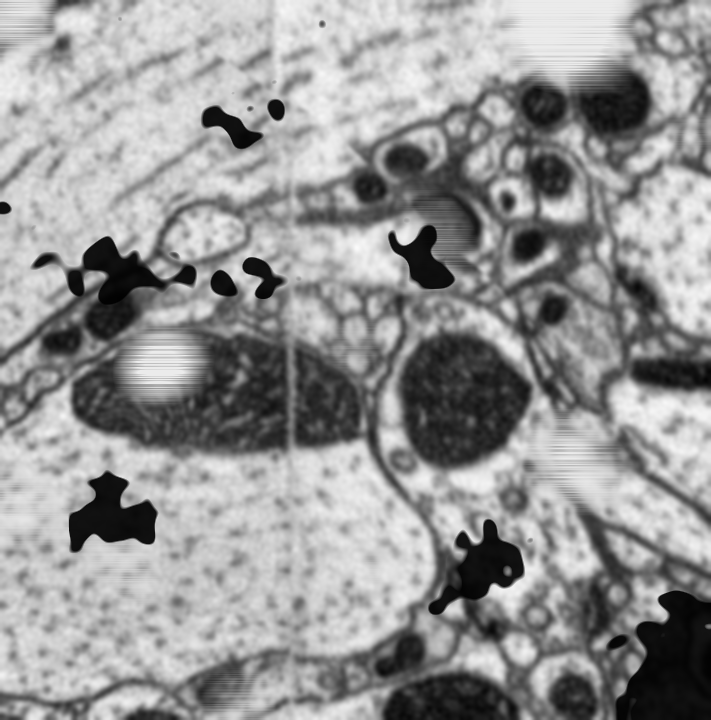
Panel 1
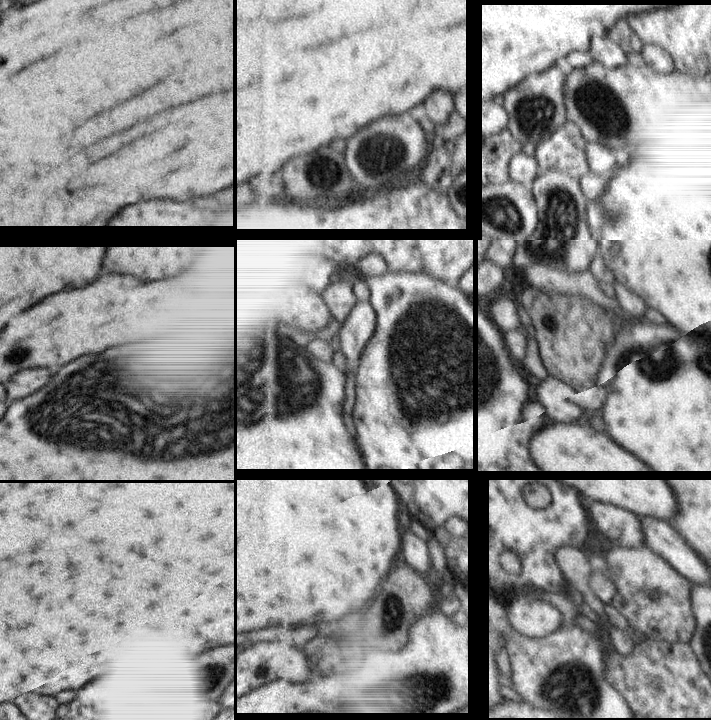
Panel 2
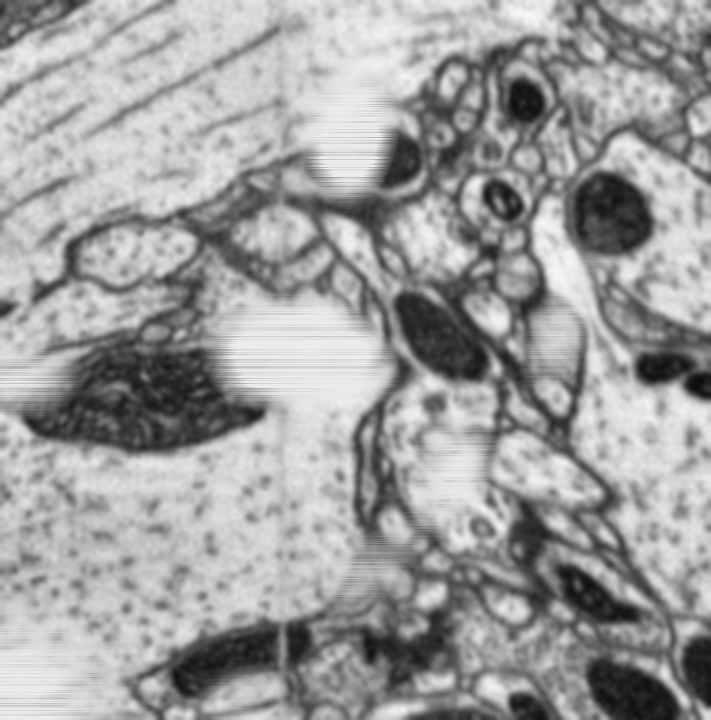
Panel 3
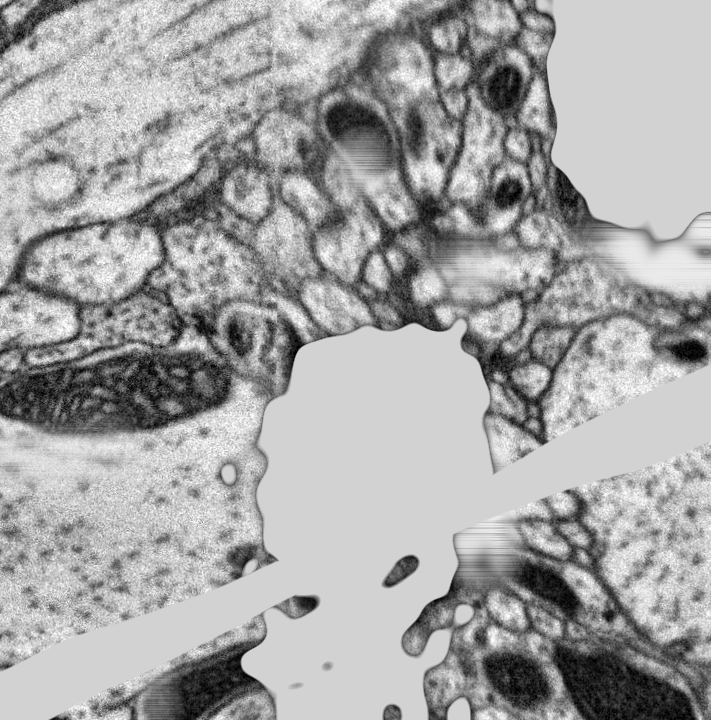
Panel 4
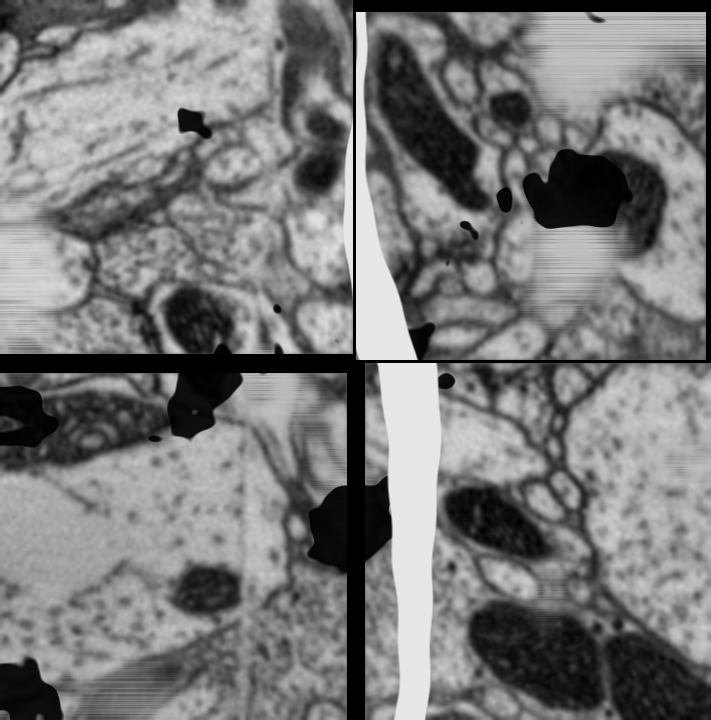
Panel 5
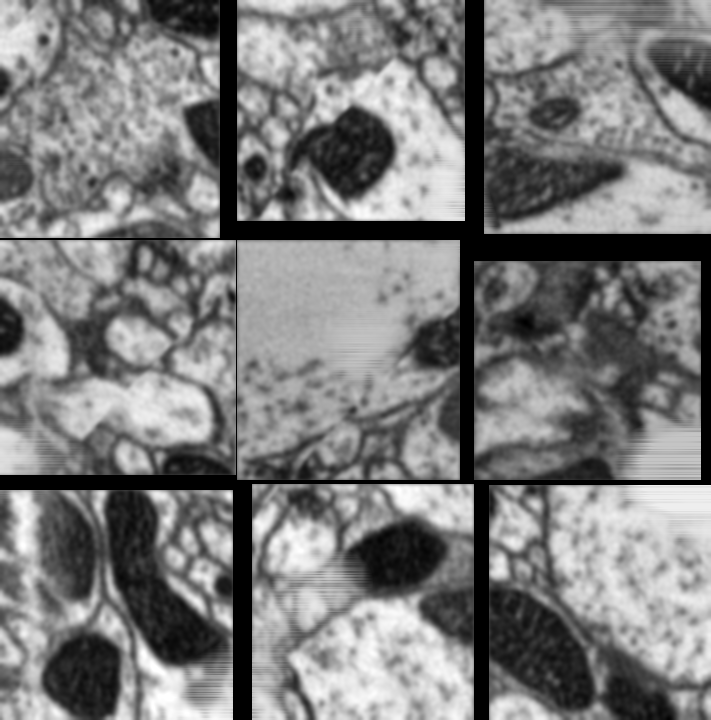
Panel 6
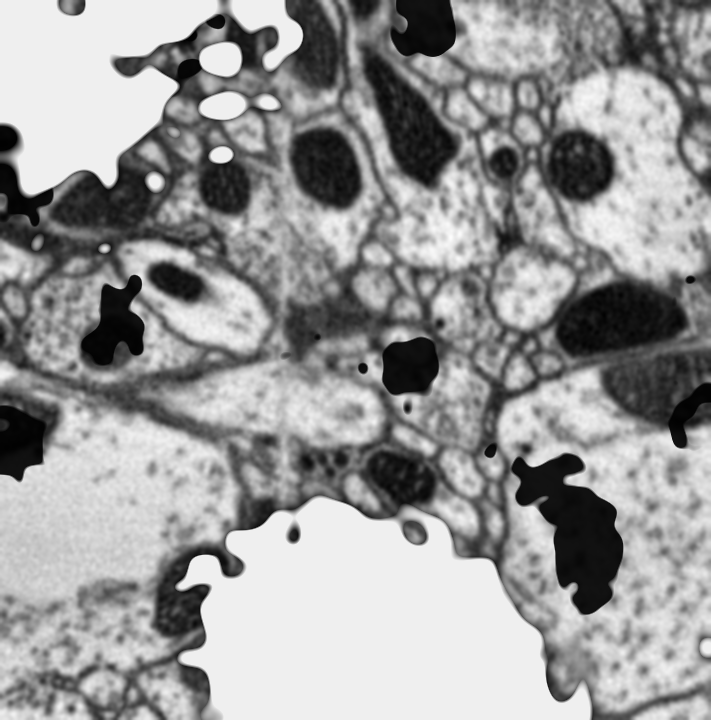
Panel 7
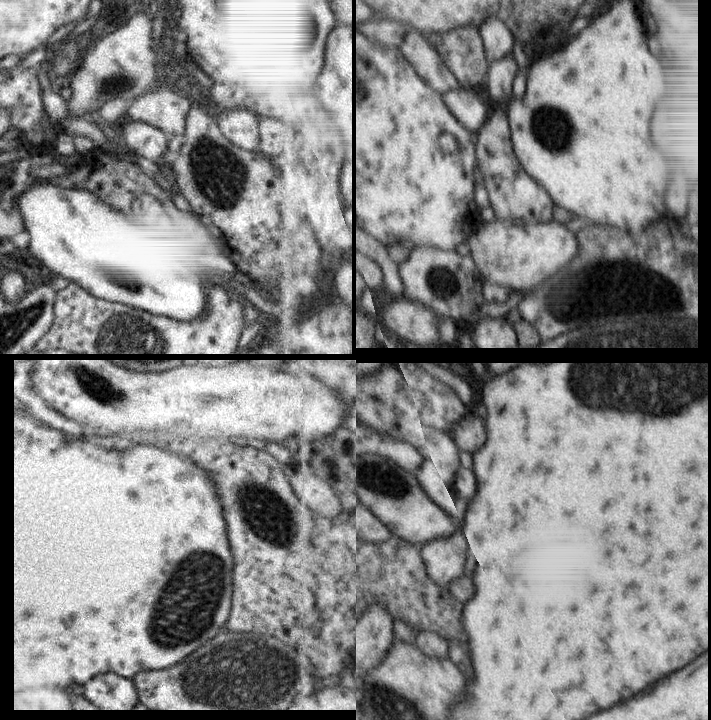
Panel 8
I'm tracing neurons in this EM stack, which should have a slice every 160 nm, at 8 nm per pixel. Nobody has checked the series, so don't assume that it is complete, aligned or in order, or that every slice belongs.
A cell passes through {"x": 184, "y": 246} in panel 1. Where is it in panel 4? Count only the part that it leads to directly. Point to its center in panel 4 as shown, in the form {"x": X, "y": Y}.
{"x": 98, "y": 265}

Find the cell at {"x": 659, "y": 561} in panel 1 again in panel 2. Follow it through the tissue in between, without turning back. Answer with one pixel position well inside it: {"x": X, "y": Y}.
{"x": 621, "y": 528}

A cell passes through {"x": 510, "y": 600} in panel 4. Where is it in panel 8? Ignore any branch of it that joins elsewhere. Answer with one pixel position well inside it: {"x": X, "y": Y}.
{"x": 445, "y": 559}

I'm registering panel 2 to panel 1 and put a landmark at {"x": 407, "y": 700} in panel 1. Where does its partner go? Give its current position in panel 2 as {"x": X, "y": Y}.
{"x": 401, "y": 680}

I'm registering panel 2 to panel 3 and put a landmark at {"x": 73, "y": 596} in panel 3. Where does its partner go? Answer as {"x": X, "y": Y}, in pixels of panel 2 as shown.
{"x": 59, "y": 603}

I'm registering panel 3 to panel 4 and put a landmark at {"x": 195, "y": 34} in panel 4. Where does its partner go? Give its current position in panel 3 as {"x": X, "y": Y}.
{"x": 204, "y": 53}

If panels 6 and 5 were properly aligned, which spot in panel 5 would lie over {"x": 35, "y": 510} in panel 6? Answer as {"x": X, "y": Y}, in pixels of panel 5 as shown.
{"x": 278, "y": 5}

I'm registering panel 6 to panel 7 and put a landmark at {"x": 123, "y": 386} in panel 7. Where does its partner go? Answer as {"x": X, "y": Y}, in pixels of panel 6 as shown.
{"x": 598, "y": 150}

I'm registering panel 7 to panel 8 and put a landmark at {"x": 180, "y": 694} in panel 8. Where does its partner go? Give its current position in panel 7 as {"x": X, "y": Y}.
{"x": 159, "y": 687}

